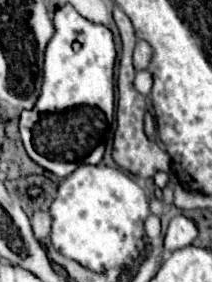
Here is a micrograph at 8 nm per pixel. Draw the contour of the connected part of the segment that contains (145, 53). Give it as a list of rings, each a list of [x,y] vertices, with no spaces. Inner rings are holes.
[[[139,41],[139,43],[135,45],[135,51],[133,51],[133,67],[135,67],[137,71],[145,69],[147,63],[151,61],[151,55],[153,55],[153,49],[149,47],[149,43],[147,43],[147,41]]]

